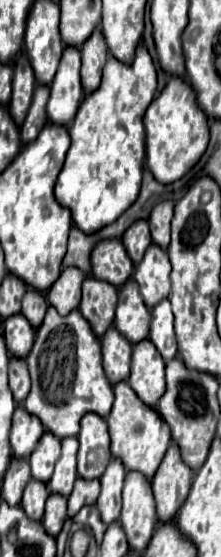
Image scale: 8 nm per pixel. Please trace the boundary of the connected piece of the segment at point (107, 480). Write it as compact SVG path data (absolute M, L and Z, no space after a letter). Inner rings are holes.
M113 458L105 474L101 476L101 494L97 498L97 510L103 524L111 524L119 520L123 480L125 480L125 468L117 458Z

